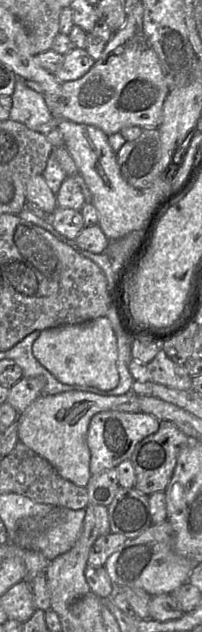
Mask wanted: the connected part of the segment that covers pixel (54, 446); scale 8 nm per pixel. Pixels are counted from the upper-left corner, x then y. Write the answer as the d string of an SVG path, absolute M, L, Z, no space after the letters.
M81 391L41 395L19 414L16 420L18 437L28 448L47 460L62 478L76 486L86 487L91 477L88 427L91 418L104 411L138 413L139 398L131 391L107 397Z

